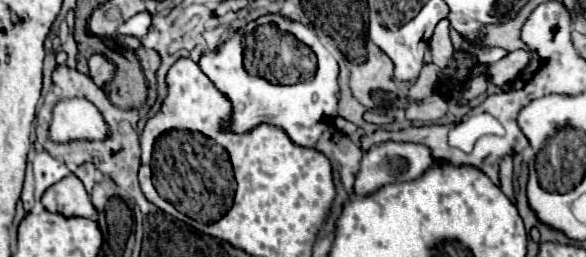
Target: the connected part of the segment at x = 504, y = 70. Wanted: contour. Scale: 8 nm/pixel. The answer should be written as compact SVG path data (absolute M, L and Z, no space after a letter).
M518 49L518 51L512 51L508 53L504 59L500 59L498 63L492 63L490 65L490 79L492 83L496 85L504 85L512 79L516 79L528 65L530 61L530 53L524 49Z

